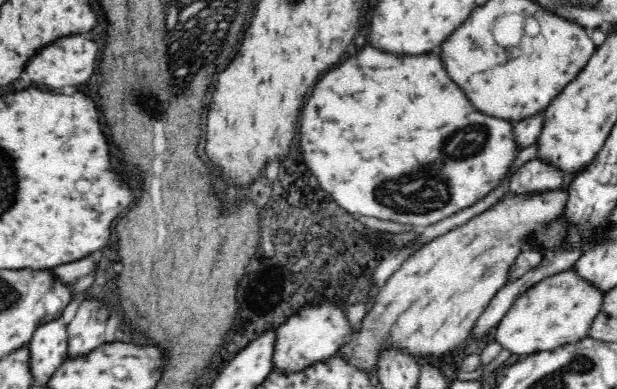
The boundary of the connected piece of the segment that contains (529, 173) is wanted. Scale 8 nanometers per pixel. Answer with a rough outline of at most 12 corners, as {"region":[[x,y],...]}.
{"region":[[534,158],[510,178],[514,195],[560,189],[564,174]]}

